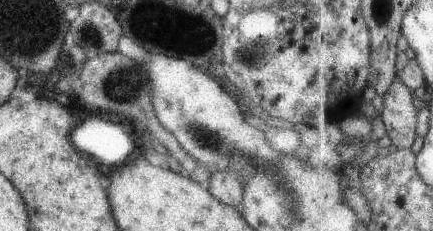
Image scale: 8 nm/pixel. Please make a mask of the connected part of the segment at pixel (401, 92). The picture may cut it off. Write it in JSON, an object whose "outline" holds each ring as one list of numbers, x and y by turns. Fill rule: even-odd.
{"outline":[[402,74,395,79,391,90,384,97,384,120,387,133,398,149,413,148,417,140,416,93,404,81]]}

